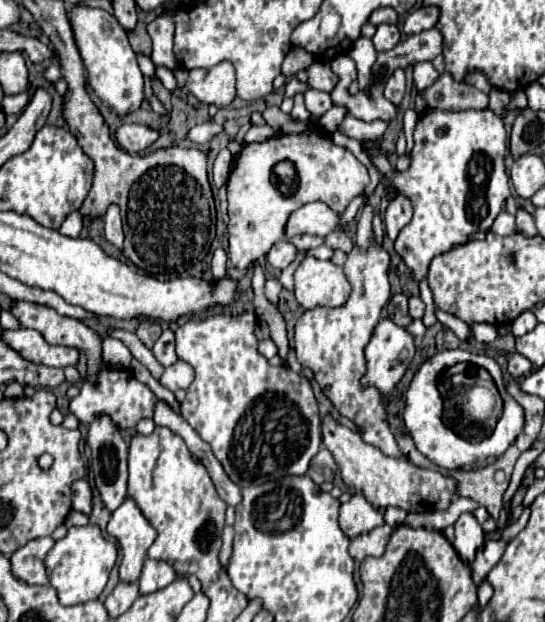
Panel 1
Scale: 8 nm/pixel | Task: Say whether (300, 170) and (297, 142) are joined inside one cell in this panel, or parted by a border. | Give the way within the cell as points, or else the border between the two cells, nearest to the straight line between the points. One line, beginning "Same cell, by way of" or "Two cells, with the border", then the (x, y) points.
Same cell, by way of (299, 156)

